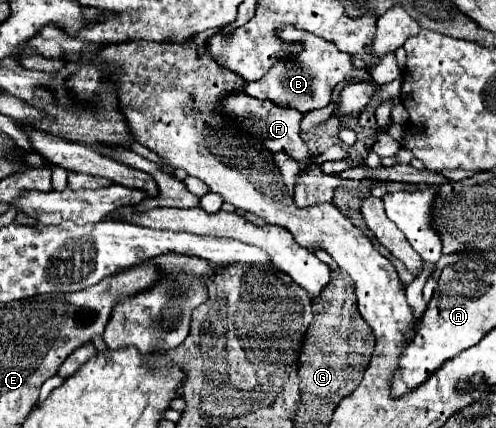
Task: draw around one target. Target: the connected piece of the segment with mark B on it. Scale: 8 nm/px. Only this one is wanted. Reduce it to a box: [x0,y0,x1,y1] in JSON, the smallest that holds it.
[244,25,368,113]

